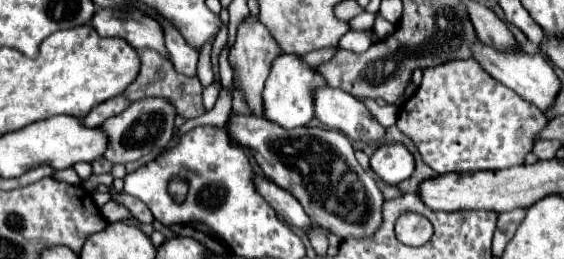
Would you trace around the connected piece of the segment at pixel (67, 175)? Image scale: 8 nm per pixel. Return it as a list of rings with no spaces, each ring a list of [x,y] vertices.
[[[68,167],[68,169],[62,169],[62,171],[56,171],[52,177],[58,179],[58,181],[66,181],[66,183],[82,183],[80,177],[76,175],[74,167]]]

